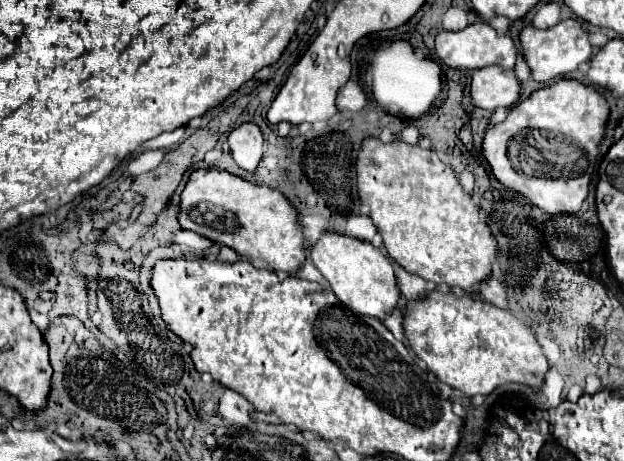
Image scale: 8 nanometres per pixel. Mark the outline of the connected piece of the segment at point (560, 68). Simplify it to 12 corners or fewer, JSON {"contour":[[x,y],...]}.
{"contour":[[577,20],[525,26],[521,46],[537,82],[589,62],[593,44]]}

